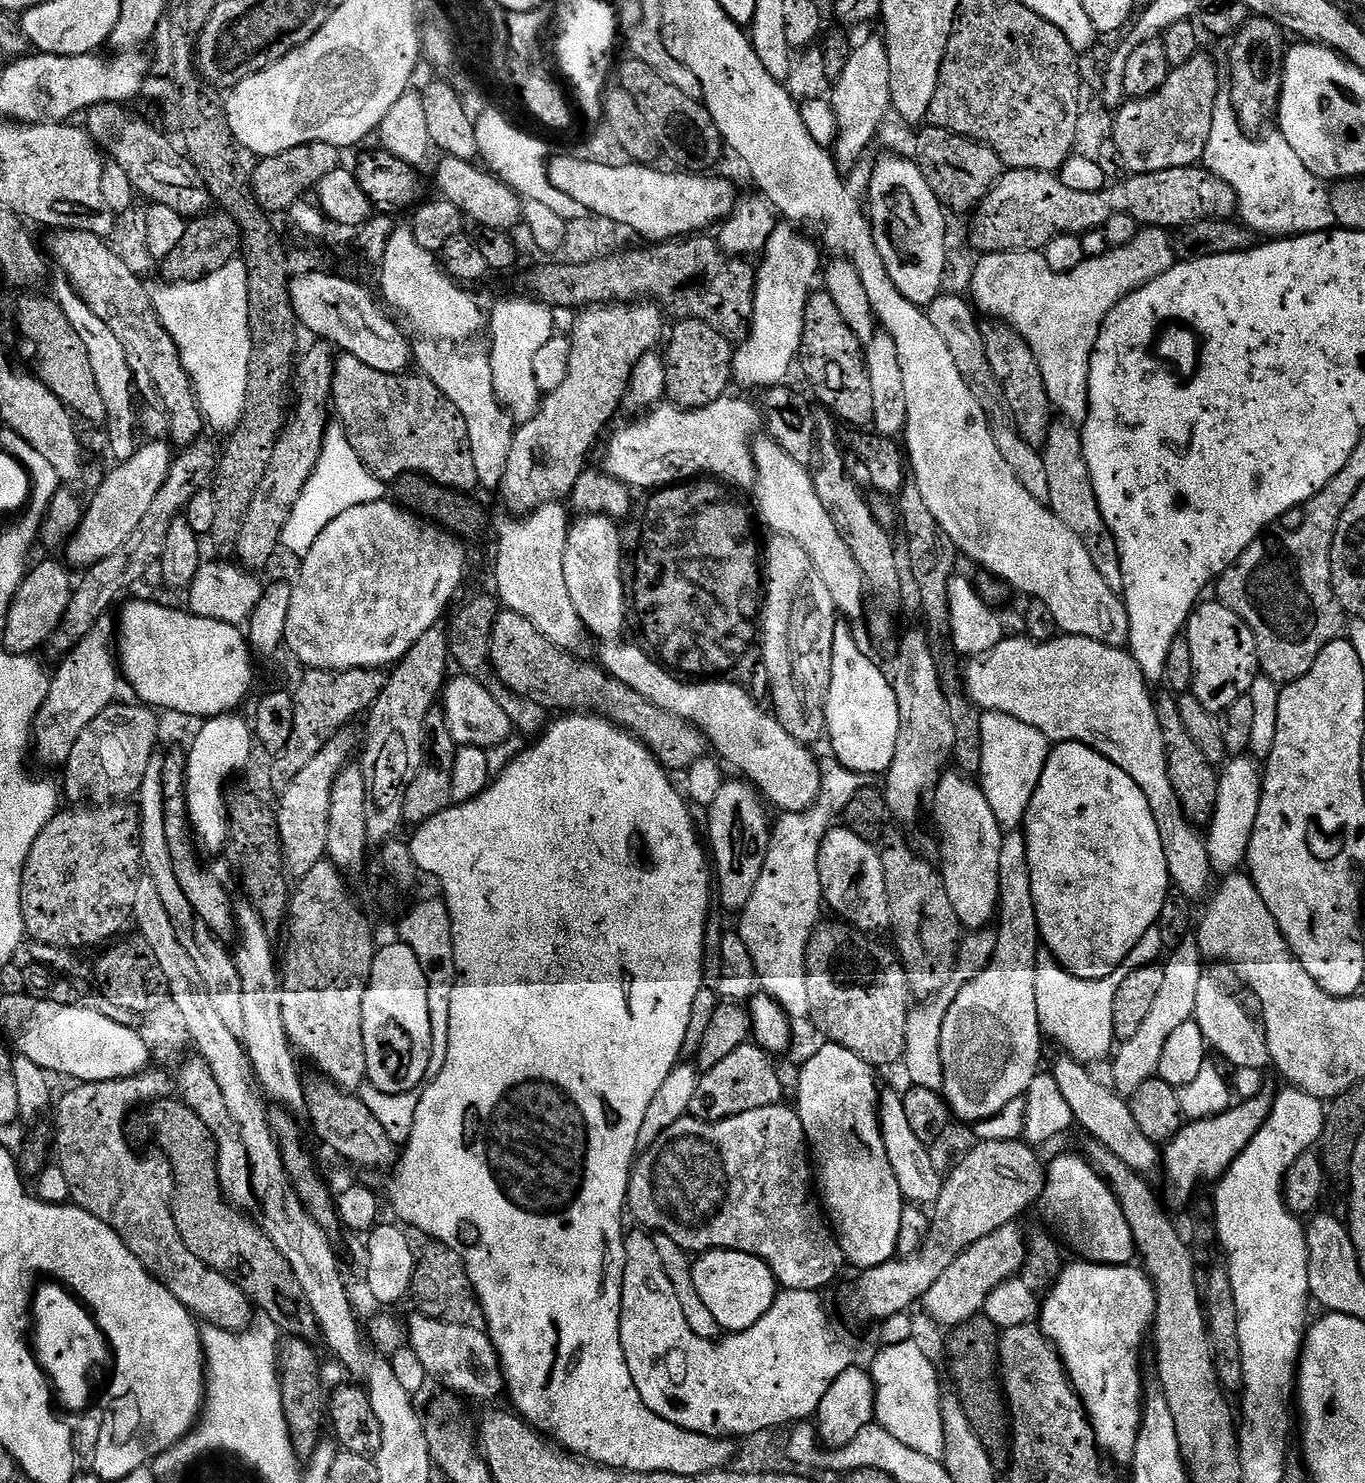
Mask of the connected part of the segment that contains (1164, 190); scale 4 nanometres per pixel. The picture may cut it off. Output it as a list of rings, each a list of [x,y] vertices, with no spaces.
[[[1203,166],[1158,170],[1157,172],[1138,172],[1127,178],[1109,183],[1101,192],[1070,190],[1061,182],[1059,175],[1042,170],[1013,168],[1005,171],[999,182],[984,195],[976,205],[972,216],[972,229],[968,240],[977,248],[977,253],[989,252],[1040,252],[1055,236],[1074,236],[1085,232],[1103,229],[1114,214],[1126,214],[1136,220],[1137,225],[1149,228],[1175,230],[1185,224],[1203,220],[1227,220],[1237,215],[1234,190],[1222,178]]]

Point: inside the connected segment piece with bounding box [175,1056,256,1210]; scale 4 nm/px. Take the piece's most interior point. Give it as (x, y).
(195, 1084)

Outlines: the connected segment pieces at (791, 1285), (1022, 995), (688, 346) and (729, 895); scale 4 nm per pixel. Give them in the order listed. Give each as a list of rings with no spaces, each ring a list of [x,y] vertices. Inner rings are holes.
[[[783,1103],[766,1106],[762,1110],[750,1110],[746,1114],[738,1114],[734,1118],[726,1118],[713,1124],[707,1124],[705,1120],[695,1120],[691,1114],[685,1116],[683,1120],[674,1122],[674,1126],[666,1129],[649,1148],[643,1149],[633,1163],[632,1174],[628,1177],[628,1203],[626,1205],[631,1219],[633,1216],[640,1223],[637,1225],[641,1229],[651,1230],[666,1238],[674,1238],[674,1242],[678,1242],[678,1246],[682,1246],[689,1254],[703,1254],[711,1252],[714,1248],[728,1248],[731,1252],[745,1252],[751,1256],[759,1256],[762,1262],[766,1262],[766,1266],[770,1266],[776,1283],[781,1289],[820,1292],[827,1284],[834,1283],[836,1275],[846,1268],[844,1252],[814,1195],[812,1185],[814,1172],[810,1167],[810,1149],[807,1140],[804,1139],[804,1127],[800,1121],[800,1114],[795,1107],[784,1107]]]
[[[1017,830],[1005,835],[1002,842],[1002,854],[998,857],[998,882],[1000,883],[1000,902],[998,905],[998,924],[995,929],[996,948],[992,958],[982,971],[961,988],[955,989],[952,1001],[947,1001],[946,1018],[942,1022],[940,1051],[945,1058],[942,1062],[944,1086],[942,1095],[948,1104],[949,1113],[960,1120],[975,1122],[985,1120],[1002,1106],[1021,1099],[1025,1095],[1040,1066],[1040,1019],[1038,1002],[1034,994],[1034,974],[1036,973],[1036,956],[1042,950],[1040,927],[1036,917],[1034,898],[1030,890],[1030,866],[1026,854],[1026,838],[1023,831]]]
[[[681,320],[673,323],[672,337],[668,340],[668,352],[663,353],[666,370],[667,399],[678,408],[705,408],[718,402],[733,383],[733,341],[727,340],[718,330],[706,326],[706,322]]]
[[[729,779],[722,790],[718,790],[718,798],[714,798],[707,809],[707,843],[714,861],[714,888],[715,891],[716,888],[720,891],[719,907],[724,910],[729,908],[733,914],[739,914],[750,902],[750,894],[754,894],[754,886],[758,886],[758,874],[762,874],[762,866],[768,853],[770,820],[768,824],[768,816],[764,813],[765,805],[756,789],[743,779],[735,779]]]

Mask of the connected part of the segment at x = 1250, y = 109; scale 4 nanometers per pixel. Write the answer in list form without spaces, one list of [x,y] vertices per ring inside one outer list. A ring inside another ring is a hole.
[[[1249,19],[1231,41],[1228,72],[1232,75],[1230,95],[1238,122],[1249,134],[1256,134],[1263,124],[1273,123],[1280,111],[1280,77],[1286,51],[1285,33],[1273,20]]]

